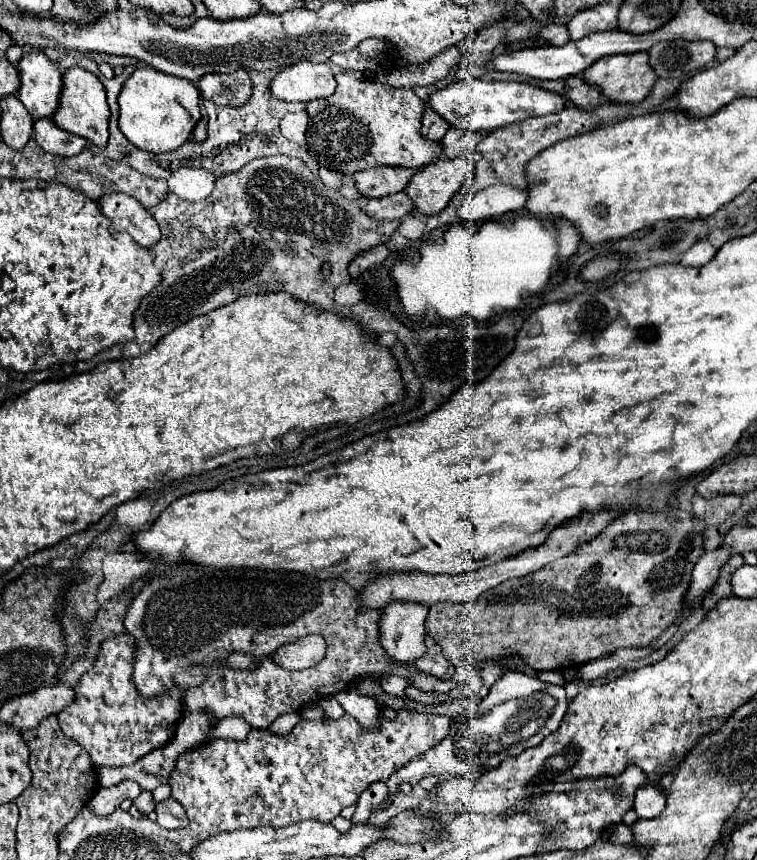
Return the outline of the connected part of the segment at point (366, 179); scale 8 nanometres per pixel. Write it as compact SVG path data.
M374 167L374 169L366 169L354 175L354 181L356 181L356 189L366 199L380 199L380 197L402 191L414 173L416 169Z

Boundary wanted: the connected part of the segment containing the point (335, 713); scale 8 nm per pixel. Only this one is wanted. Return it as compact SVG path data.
M326 697L326 699L322 699L320 705L322 705L322 709L324 709L324 713L326 713L328 719L338 719L338 717L344 715L344 709L338 705L338 701L336 701L334 697Z

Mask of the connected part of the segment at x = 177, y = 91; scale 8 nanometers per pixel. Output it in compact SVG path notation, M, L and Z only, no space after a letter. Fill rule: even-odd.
M142 67L132 73L120 91L118 105L120 131L132 145L148 153L166 153L178 149L192 137L192 131L202 117L198 87L186 79L158 73L152 67Z

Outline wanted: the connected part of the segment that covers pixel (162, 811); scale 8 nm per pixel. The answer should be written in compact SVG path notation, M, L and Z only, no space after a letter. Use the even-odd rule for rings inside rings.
M172 797L156 803L154 811L156 811L158 823L162 827L166 827L166 829L182 829L182 827L186 827L186 811Z

